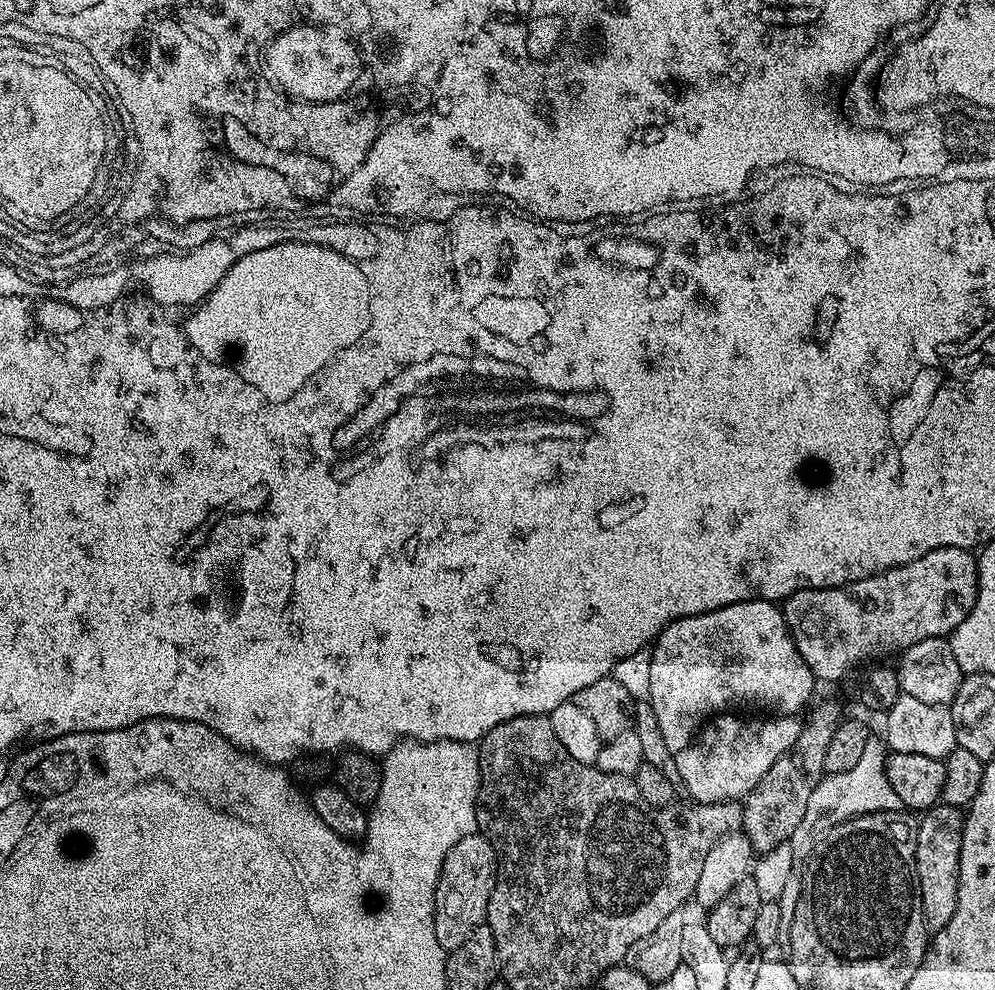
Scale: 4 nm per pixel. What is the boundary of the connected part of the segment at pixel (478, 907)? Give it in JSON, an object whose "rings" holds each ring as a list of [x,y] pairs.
{"rings":[[[473,834],[454,842],[450,854],[444,856],[442,870],[436,878],[436,942],[446,950],[462,946],[466,938],[488,915],[490,894],[496,885],[496,852],[486,837]]]}

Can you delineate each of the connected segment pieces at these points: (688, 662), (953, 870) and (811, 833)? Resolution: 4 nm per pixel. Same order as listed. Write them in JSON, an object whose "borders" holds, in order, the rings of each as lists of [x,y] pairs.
{"borders":[[[[747,600],[706,614],[672,620],[660,631],[650,651],[650,694],[647,699],[654,706],[662,739],[674,754],[692,743],[696,733],[717,714],[740,708],[769,708],[772,714],[798,714],[818,687],[812,671],[800,661],[783,611],[770,600]]],[[[939,803],[919,817],[916,825],[916,873],[922,898],[922,914],[926,926],[933,932],[941,932],[954,918],[958,906],[958,874],[960,873],[960,851],[964,812],[946,803]]],[[[871,738],[866,742],[866,750],[862,750],[862,758],[858,758],[855,766],[845,772],[825,775],[824,779],[818,782],[818,786],[814,786],[814,794],[810,794],[806,805],[806,814],[802,814],[802,822],[798,822],[798,830],[794,830],[790,841],[794,858],[792,869],[795,870],[796,876],[804,876],[813,848],[828,829],[847,820],[853,820],[856,816],[901,811],[898,794],[894,794],[886,778],[885,759],[885,745],[879,739]]]]}

